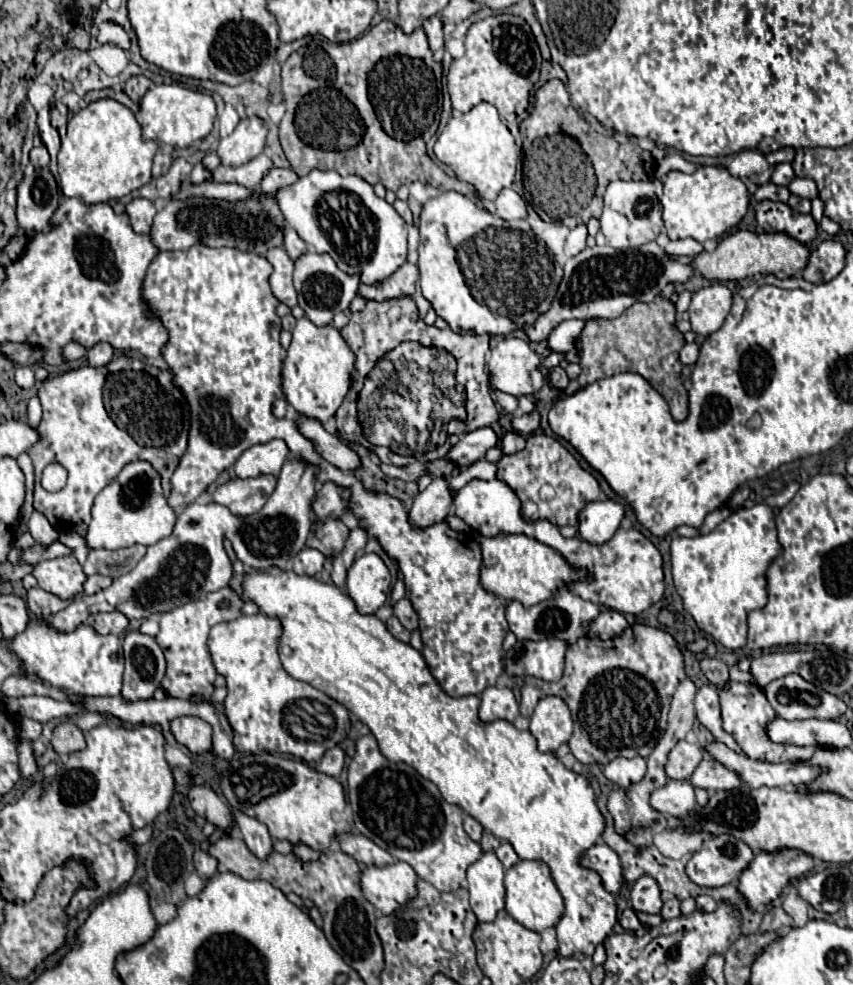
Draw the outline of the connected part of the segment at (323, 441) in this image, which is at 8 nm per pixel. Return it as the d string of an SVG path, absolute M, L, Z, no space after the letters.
M298 418L298 430L314 444L314 450L332 466L340 470L356 470L360 466L360 458L352 452L340 438L332 436L324 430L324 426L314 418Z

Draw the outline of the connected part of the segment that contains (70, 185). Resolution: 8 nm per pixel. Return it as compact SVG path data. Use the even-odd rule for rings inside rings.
M112 98L90 102L68 122L66 140L58 152L60 188L64 196L80 198L86 204L118 200L150 182L156 152L158 142L142 140L140 124L132 110Z

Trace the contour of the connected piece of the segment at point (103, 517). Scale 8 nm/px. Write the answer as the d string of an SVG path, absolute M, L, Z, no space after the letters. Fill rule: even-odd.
M136 460L128 462L120 470L120 474L94 498L92 520L88 524L84 540L92 550L120 550L134 544L150 546L158 542L158 538L166 538L166 534L170 534L170 530L174 528L174 522L174 510L166 504L166 498L162 494L160 474L150 462Z

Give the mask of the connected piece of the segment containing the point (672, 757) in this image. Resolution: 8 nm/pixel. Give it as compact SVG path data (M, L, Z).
M680 740L668 754L666 774L674 780L686 780L694 772L694 766L702 760L702 748L698 744L690 744L686 740Z

